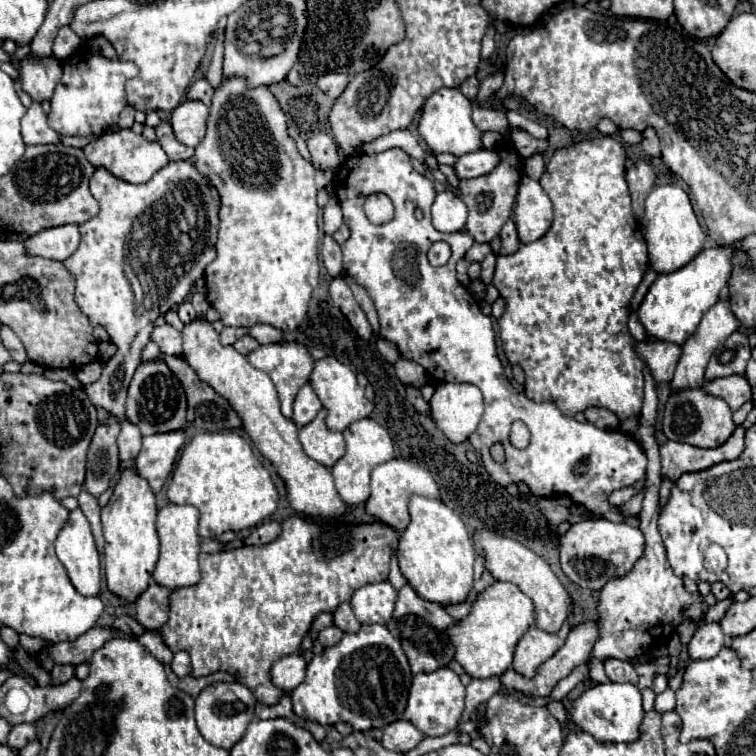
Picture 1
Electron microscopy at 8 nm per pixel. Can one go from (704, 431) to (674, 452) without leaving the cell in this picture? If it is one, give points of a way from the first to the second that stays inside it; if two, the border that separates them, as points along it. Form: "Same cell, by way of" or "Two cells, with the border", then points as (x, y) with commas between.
Two cells, with the border (668, 440), (689, 443), (689, 445), (700, 448), (719, 447), (719, 445), (727, 442), (727, 439), (735, 431), (736, 426)

